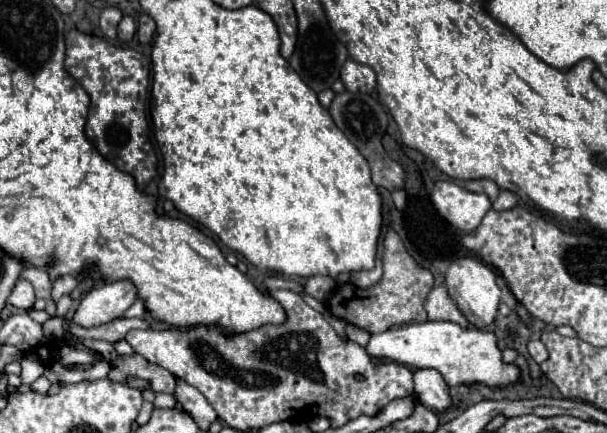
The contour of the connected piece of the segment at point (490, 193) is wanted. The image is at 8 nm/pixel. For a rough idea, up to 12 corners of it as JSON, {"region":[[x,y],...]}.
{"region":[[491,179],[465,181],[465,189],[497,199],[499,187]]}

